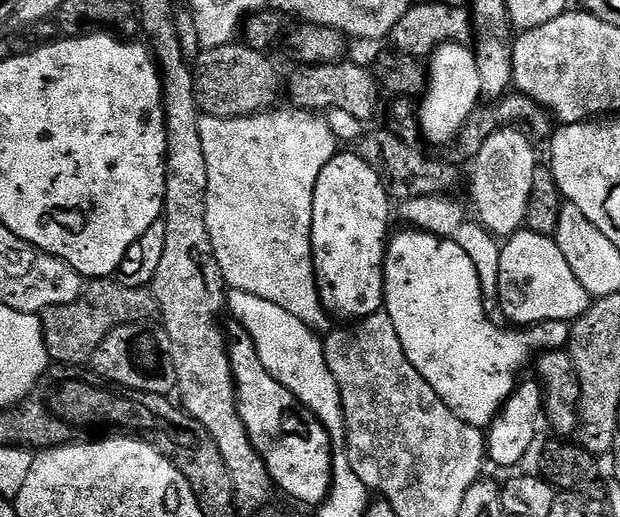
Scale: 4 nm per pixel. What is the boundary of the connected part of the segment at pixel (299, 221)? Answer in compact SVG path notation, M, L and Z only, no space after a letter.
M270 110L262 113L260 116L240 116L234 120L224 120L218 116L206 116L204 114L199 118L199 138L203 138L203 158L207 158L207 234L211 238L211 250L215 250L215 262L219 262L219 270L223 274L226 285L232 290L243 290L247 294L255 294L259 298L267 298L267 302L275 302L275 306L283 306L283 310L287 310L287 314L295 314L295 318L299 318L299 322L303 322L313 332L325 334L330 331L331 317L326 312L323 302L319 298L319 290L317 289L317 279L315 278L315 270L313 269L313 251L311 250L311 214L313 213L313 195L315 194L315 182L319 182L319 174L323 170L323 166L327 166L327 162L331 162L331 158L336 156L339 151L339 141L333 136L332 130L328 128L328 122L325 118L312 112L304 110L288 110L289 112L277 112L278 110Z

